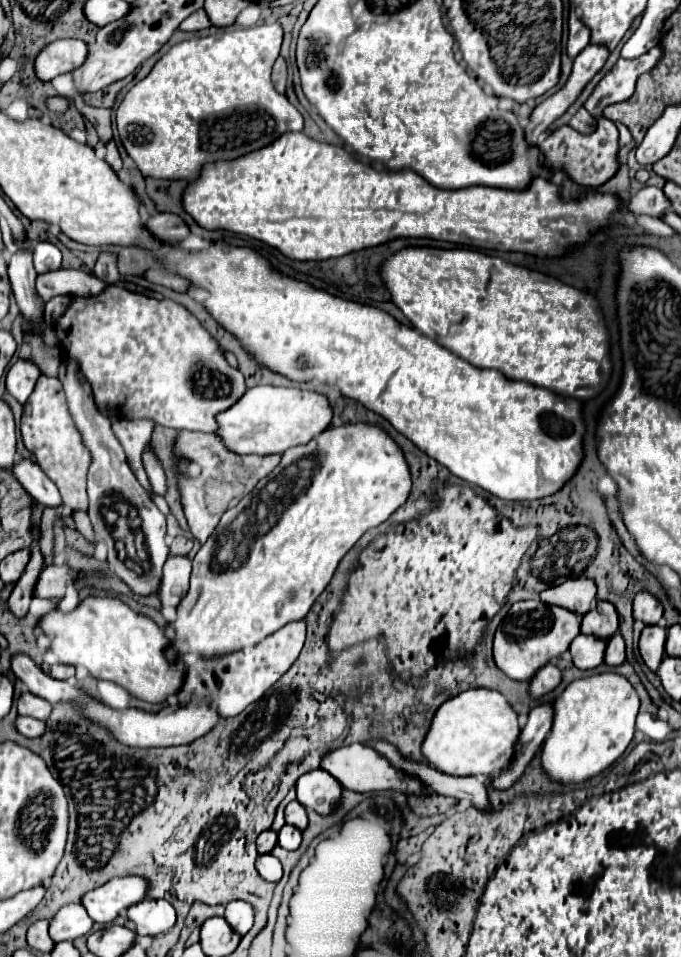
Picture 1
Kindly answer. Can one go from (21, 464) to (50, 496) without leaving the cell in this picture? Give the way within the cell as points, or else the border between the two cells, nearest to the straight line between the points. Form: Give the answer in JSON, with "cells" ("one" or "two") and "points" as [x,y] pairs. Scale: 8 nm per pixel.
{"cells":"one","points":[[39,493]]}

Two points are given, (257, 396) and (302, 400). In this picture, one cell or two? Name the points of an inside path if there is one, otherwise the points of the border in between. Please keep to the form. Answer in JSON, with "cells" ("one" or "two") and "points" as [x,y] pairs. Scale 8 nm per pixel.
{"cells":"one","points":[[281,401]]}

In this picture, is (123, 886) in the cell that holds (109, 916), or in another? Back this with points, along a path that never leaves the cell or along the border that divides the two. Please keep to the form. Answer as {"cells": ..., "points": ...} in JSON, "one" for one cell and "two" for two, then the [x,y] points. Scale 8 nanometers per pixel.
{"cells":"one","points":[[111,893]]}

